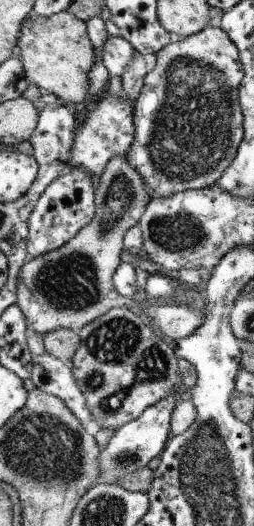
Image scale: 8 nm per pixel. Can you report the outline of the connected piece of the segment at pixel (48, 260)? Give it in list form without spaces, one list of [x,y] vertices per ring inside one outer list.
[[[124,156],[109,159],[104,171],[95,182],[95,216],[60,250],[54,250],[40,258],[30,259],[20,270],[17,285],[17,303],[28,325],[38,333],[58,328],[68,328],[78,333],[87,323],[114,308],[128,308],[143,315],[142,310],[155,305],[190,305],[188,297],[150,297],[147,302],[124,297],[113,283],[114,271],[120,263],[122,237],[128,229],[141,221],[148,209],[151,197],[145,189],[143,177],[129,164]]]

